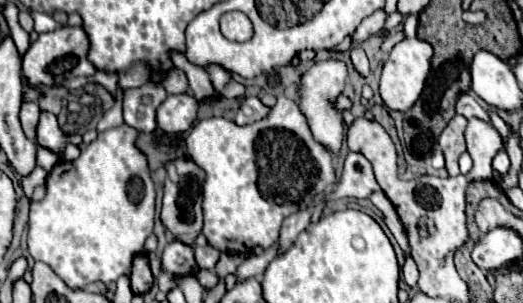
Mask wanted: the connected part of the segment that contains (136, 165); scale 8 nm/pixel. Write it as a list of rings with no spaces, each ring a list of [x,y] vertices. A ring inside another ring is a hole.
[[[121,125],[97,135],[79,159],[59,161],[47,175],[47,195],[29,209],[29,253],[35,261],[47,263],[69,287],[85,287],[93,281],[111,283],[131,269],[133,257],[141,253],[155,221],[155,185],[145,153],[135,145],[137,129]]]

